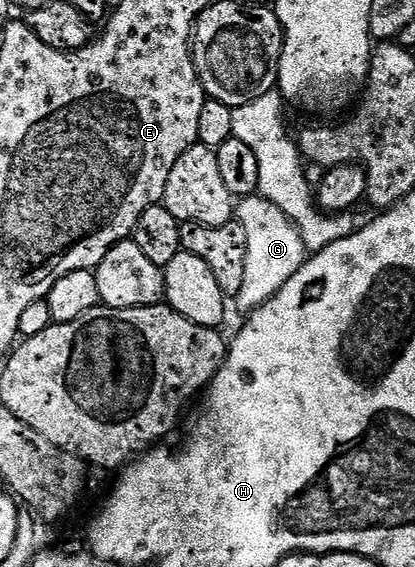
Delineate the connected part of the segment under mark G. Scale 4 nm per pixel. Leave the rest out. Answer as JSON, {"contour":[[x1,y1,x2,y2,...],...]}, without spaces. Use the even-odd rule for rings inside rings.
{"contour":[[260,194,247,195,237,204,236,222,248,237,244,285,240,285,236,303,243,313,249,313,284,289,288,277,306,264,308,252,294,222]]}

